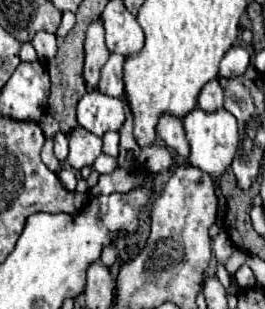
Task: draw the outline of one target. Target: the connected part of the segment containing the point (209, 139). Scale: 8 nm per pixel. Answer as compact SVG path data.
M194 108L192 112L188 112L188 116L182 118L184 124L184 132L186 132L186 140L190 144L190 156L188 162L196 168L200 168L202 172L206 172L210 178L214 178L216 184L216 196L218 196L218 206L222 210L224 206L224 194L220 190L220 176L228 170L228 166L232 164L232 158L236 154L238 148L238 128L236 128L236 118L220 108L216 112L200 112L200 108Z

